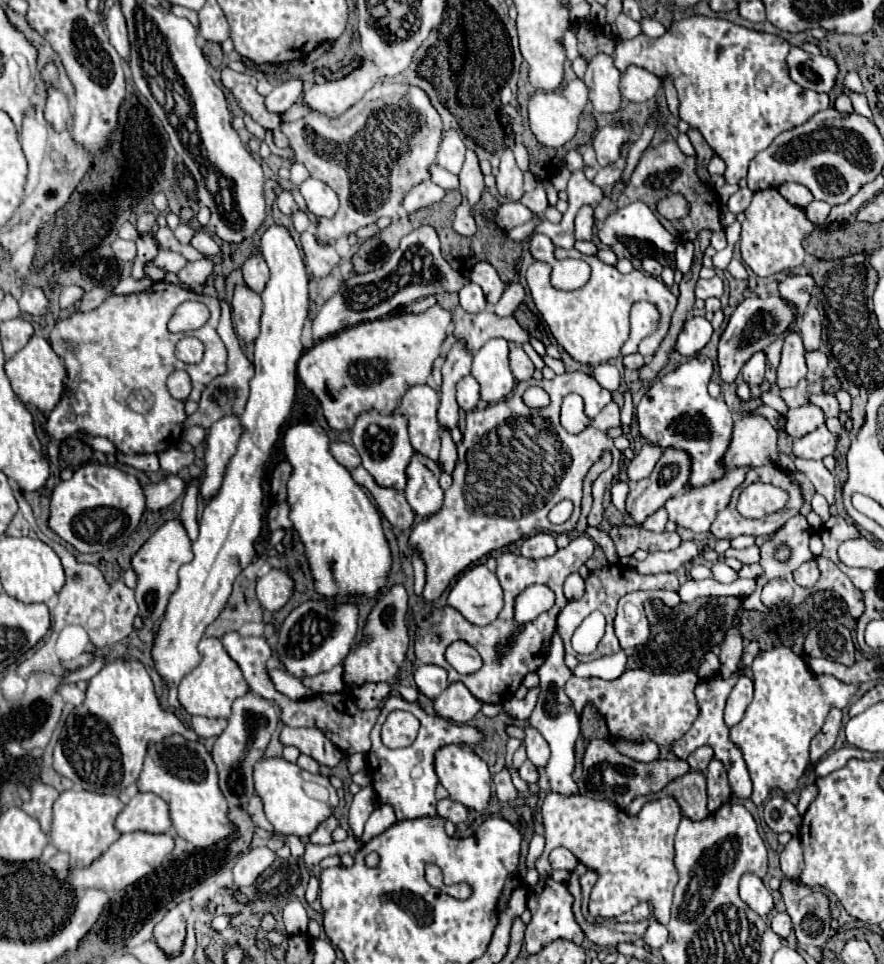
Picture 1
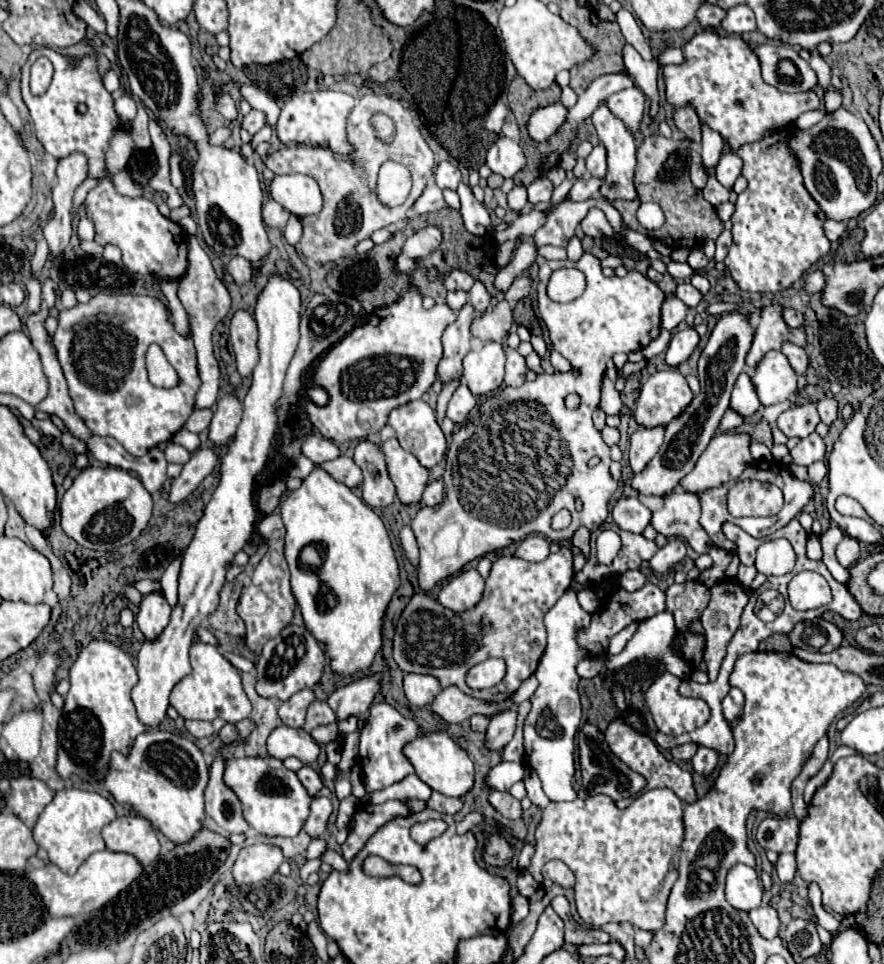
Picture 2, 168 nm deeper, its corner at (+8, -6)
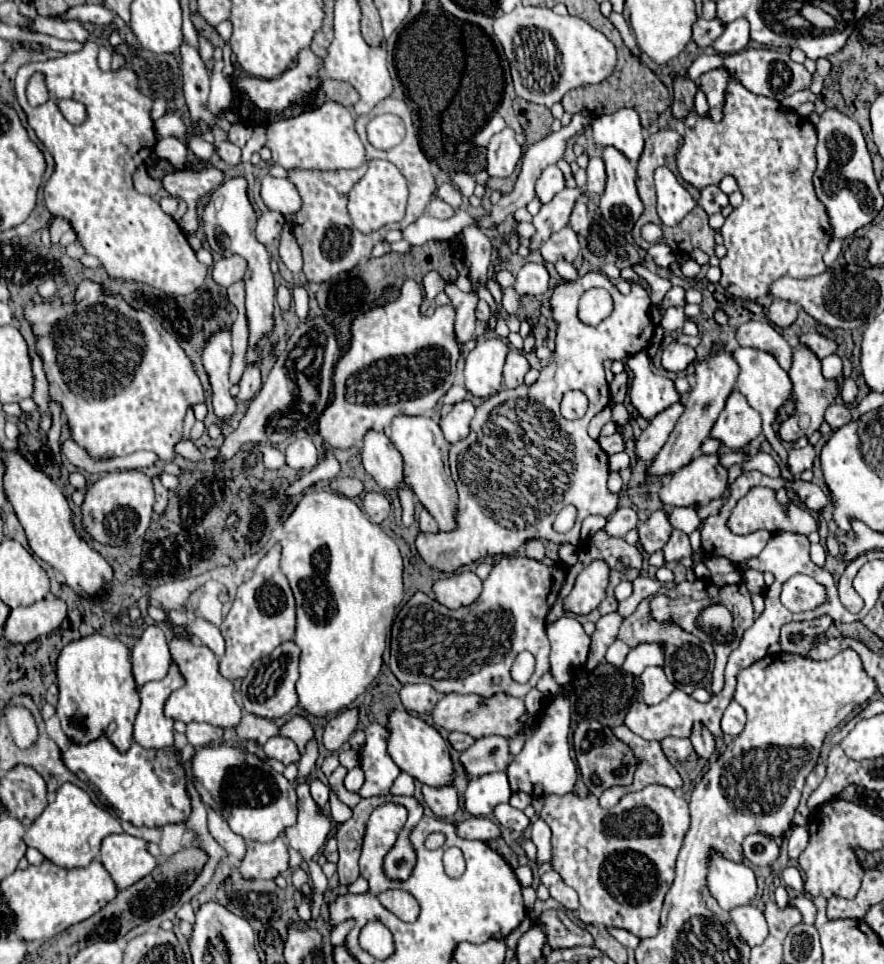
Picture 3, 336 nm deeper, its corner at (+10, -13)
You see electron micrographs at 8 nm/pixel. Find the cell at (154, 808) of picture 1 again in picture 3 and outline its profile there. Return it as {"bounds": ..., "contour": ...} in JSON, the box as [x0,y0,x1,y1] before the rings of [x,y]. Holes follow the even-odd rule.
{"bounds":[101,833,157,889],"contour":[[[127,833],[103,839],[101,863],[113,875],[119,889],[131,887],[157,867],[157,859],[147,851],[147,841]]]}

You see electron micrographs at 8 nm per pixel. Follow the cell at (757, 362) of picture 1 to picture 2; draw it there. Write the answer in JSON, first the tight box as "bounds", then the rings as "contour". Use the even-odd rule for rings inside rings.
{"bounds":[731,372,759,418],"contour":[[[743,372],[739,374],[737,382],[735,382],[735,388],[733,388],[733,394],[731,394],[731,410],[737,412],[739,416],[743,418],[749,418],[753,416],[757,410],[759,410],[759,398],[755,394],[755,388],[749,380],[749,376]]]}

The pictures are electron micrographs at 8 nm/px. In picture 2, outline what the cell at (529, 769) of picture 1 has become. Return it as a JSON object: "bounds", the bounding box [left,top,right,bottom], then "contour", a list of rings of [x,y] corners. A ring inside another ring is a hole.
{"bounds":[485,762,523,792],"contour":[[[499,762],[485,774],[485,788],[503,792],[503,790],[509,790],[521,778],[523,778],[521,762]]]}

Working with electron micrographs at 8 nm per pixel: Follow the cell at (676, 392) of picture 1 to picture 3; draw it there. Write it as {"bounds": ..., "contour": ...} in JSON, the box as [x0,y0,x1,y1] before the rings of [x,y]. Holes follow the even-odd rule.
{"bounds":[627,353,681,421],"contour":[[[645,353],[631,355],[627,367],[633,373],[633,383],[629,387],[629,397],[639,415],[651,421],[657,413],[681,401],[681,395],[675,389],[675,383],[669,377],[659,377],[651,371],[649,359]]]}

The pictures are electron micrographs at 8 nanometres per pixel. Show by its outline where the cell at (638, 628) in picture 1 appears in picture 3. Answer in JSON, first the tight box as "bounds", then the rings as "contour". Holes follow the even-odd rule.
{"bounds":[605,641,629,667],"contour":[[[615,641],[615,643],[607,649],[605,659],[607,659],[607,663],[611,663],[611,665],[615,665],[615,667],[621,667],[621,663],[625,661],[625,655],[627,655],[627,653],[629,653],[629,645],[623,643],[623,641]]]}

